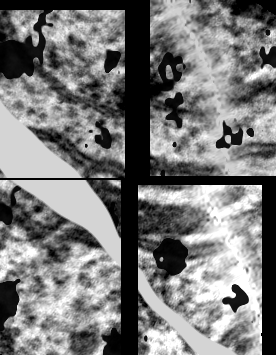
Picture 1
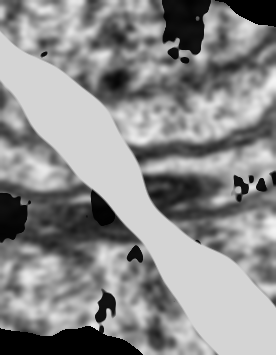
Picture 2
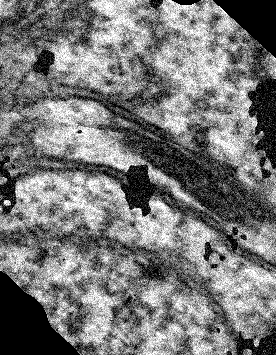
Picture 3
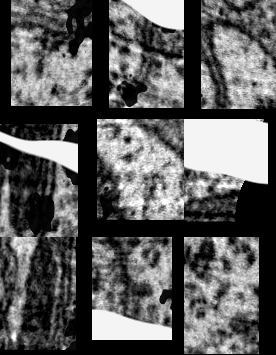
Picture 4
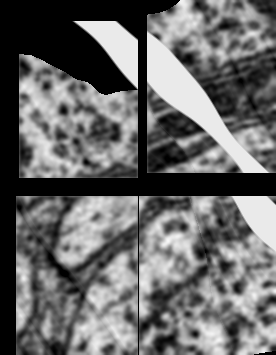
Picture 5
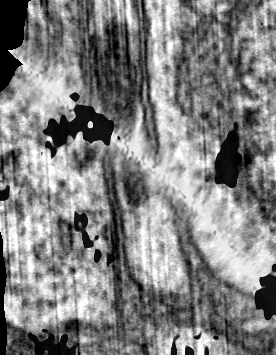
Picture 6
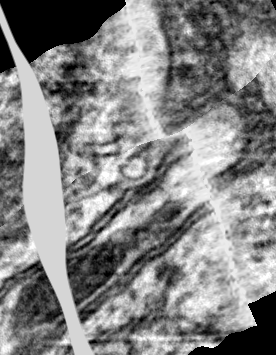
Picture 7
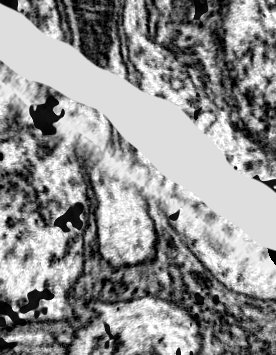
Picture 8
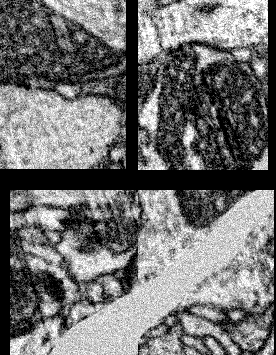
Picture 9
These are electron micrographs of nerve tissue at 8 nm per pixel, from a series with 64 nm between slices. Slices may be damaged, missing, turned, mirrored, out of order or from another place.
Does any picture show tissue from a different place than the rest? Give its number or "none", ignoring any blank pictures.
9

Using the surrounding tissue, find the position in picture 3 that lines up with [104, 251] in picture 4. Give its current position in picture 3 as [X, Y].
[96, 262]

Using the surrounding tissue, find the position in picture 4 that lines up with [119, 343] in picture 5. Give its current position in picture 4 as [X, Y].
[117, 175]

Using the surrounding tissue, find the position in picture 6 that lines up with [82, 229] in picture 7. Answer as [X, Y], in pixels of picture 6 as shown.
[155, 96]

